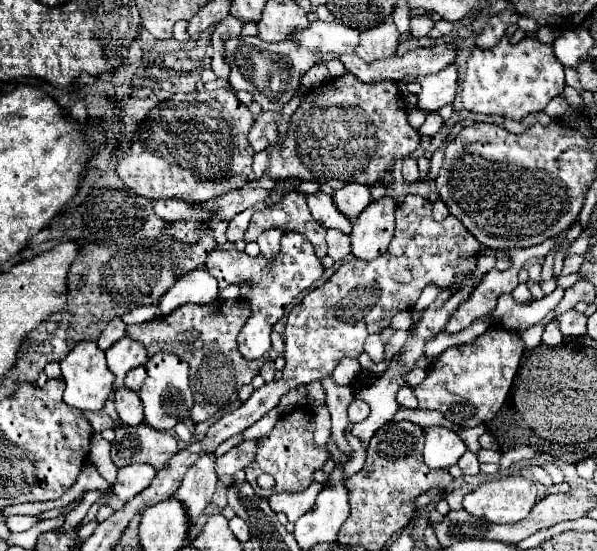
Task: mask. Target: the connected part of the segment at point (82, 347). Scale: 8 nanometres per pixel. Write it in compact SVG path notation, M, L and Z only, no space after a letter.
M80 341L76 343L76 347L60 361L62 365L62 379L66 383L66 391L64 391L64 403L76 409L102 409L106 399L112 393L112 381L114 381L114 373L108 369L106 365L106 357L104 351L98 349L96 341Z

